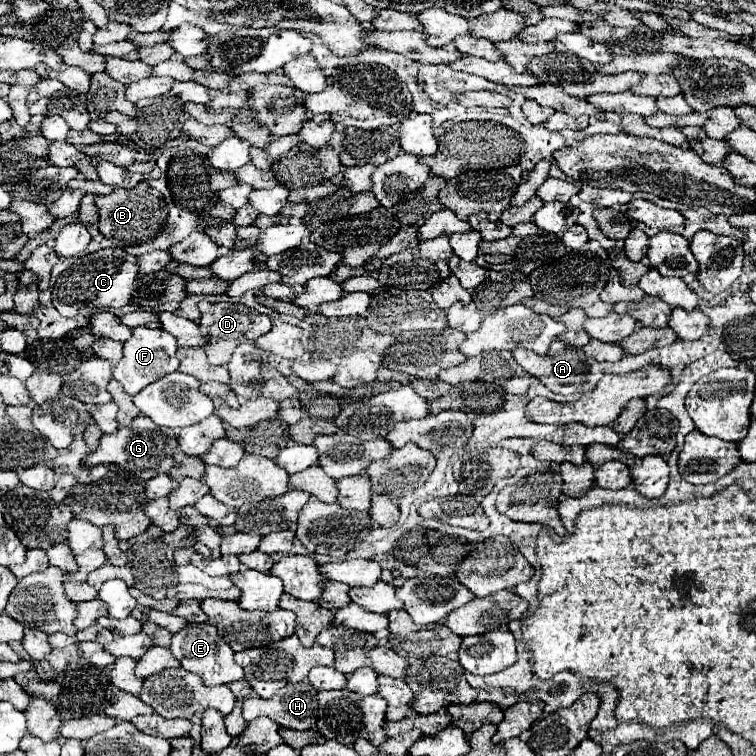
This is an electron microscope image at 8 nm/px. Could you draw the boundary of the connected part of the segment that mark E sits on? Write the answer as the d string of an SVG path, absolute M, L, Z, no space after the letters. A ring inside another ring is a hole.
M188 624L184 630L174 634L170 650L182 662L182 668L194 672L202 678L206 686L230 684L236 680L244 680L244 670L234 662L234 650L218 636L218 630L212 624Z

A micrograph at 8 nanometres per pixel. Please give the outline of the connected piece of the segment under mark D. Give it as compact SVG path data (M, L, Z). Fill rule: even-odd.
M202 300L200 304L202 320L200 328L204 336L208 338L208 344L204 346L210 364L220 364L226 366L234 348L244 342L256 342L260 336L264 336L268 330L272 330L272 318L268 314L258 314L256 310L244 306L244 304L228 304L228 302L206 302Z

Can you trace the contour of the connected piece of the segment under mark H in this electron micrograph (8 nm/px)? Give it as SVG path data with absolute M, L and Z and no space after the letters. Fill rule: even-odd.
M308 682L286 684L272 698L248 698L244 702L244 720L268 716L290 730L314 730L318 720L318 690Z

